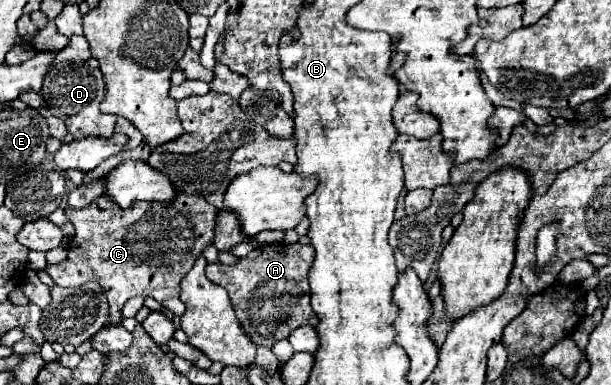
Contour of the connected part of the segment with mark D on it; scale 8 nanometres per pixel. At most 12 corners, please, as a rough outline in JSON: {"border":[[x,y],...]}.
{"border":[[86,62],[54,66],[42,86],[48,110],[80,140],[110,138],[106,84]]}

